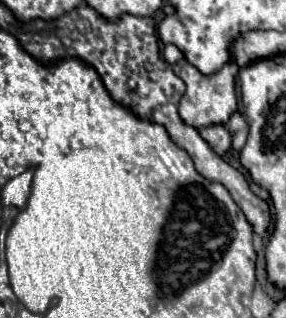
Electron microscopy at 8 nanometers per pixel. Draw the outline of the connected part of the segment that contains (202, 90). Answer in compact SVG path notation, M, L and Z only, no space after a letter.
M181 58L179 62L173 64L173 72L187 84L187 90L179 104L179 114L193 128L205 128L207 124L225 124L229 120L231 112L237 110L235 74L239 72L239 66L235 62L227 62L219 72L205 76L193 64L189 64L185 58Z

